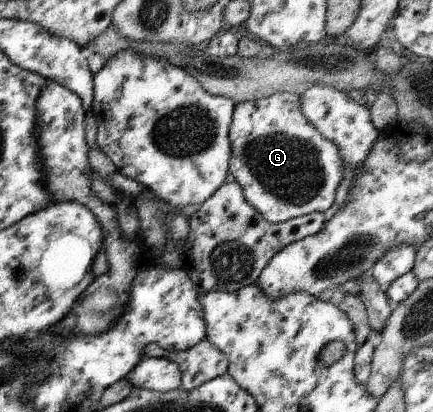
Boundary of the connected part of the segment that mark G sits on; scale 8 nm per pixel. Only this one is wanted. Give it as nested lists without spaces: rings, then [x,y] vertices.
[[[290,90],[238,103],[230,127],[230,140],[232,180],[243,188],[245,199],[266,220],[272,223],[284,223],[311,212],[324,212],[334,204],[336,188],[344,178],[345,157],[341,156],[339,146],[333,140],[326,138],[305,115],[298,93]]]

